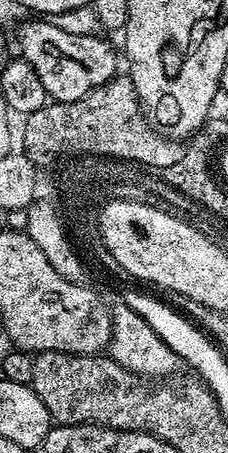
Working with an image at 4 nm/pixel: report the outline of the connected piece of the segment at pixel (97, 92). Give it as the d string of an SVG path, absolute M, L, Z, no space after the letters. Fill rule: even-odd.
M119 74L89 91L75 102L49 102L26 115L22 151L33 163L53 164L74 157L109 157L122 161L136 159L161 169L173 166L183 158L186 147L178 140L157 133L141 111L133 80Z

